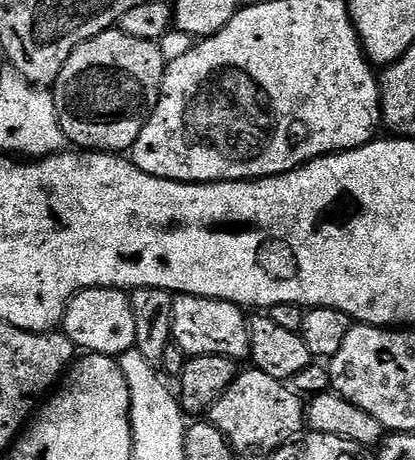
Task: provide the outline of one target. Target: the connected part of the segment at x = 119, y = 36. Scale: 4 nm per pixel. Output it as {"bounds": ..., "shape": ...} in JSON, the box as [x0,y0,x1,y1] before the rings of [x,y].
{"bounds":[51,30,167,150],"shape":[[[110,30],[83,42],[74,50],[71,58],[67,58],[59,78],[51,85],[59,126],[70,145],[81,150],[132,149],[161,96],[167,63],[167,56],[161,53],[161,47],[156,40],[131,38],[131,34]]]}

